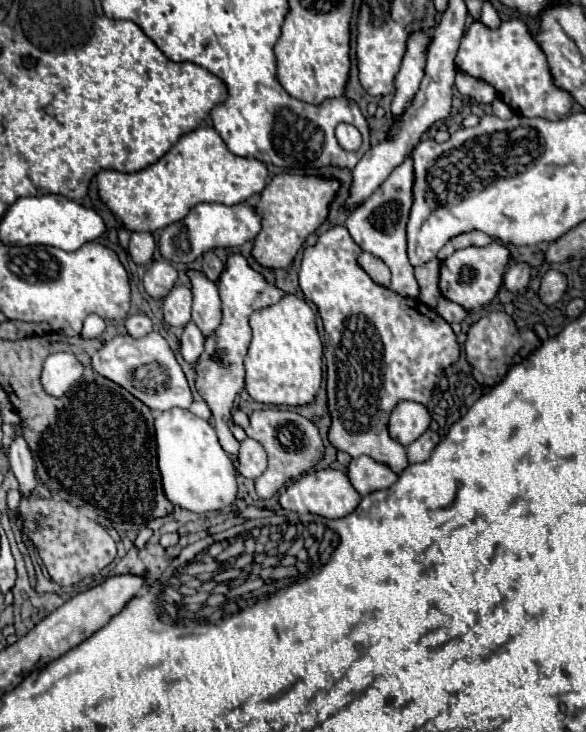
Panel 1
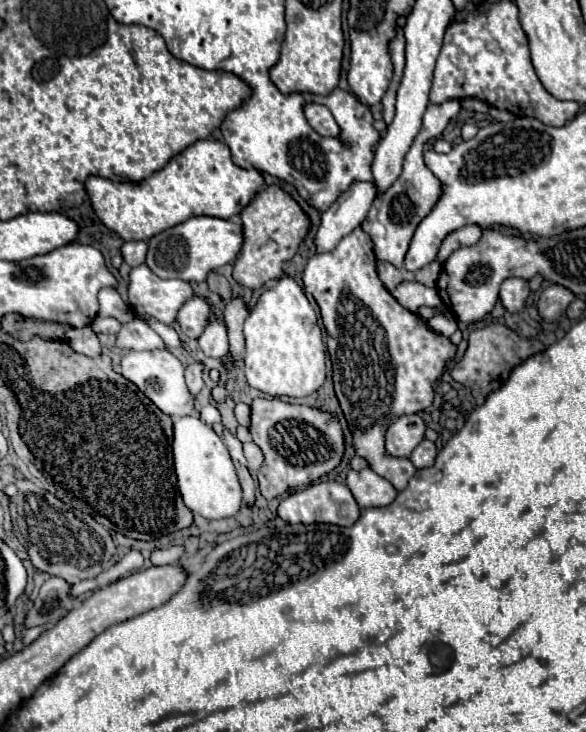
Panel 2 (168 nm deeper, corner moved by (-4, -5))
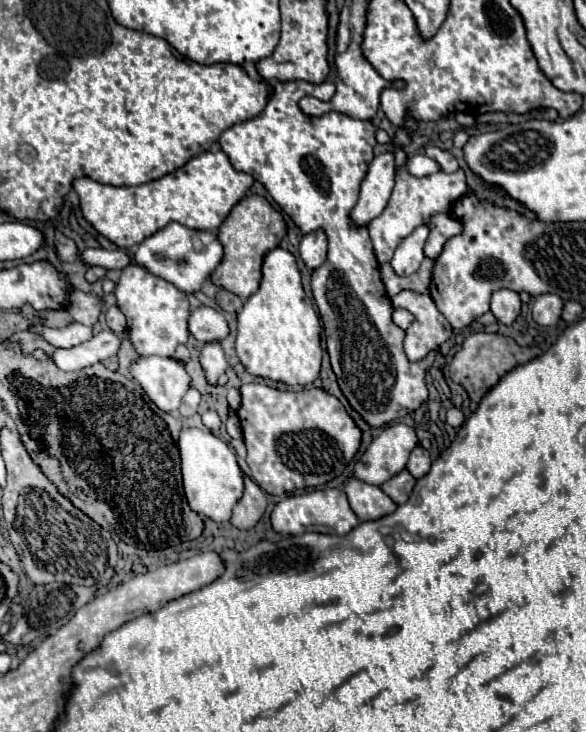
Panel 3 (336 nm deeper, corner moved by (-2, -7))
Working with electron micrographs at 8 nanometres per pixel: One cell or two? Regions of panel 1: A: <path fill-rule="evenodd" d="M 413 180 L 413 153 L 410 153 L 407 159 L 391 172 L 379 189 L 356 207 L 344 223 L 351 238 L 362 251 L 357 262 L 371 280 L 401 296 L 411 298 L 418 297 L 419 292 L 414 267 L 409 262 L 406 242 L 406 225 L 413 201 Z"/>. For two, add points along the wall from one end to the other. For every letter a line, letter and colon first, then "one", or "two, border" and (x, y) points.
A: two, border (362, 252), (367, 251), (375, 255), (387, 266), (389, 270), (388, 286)

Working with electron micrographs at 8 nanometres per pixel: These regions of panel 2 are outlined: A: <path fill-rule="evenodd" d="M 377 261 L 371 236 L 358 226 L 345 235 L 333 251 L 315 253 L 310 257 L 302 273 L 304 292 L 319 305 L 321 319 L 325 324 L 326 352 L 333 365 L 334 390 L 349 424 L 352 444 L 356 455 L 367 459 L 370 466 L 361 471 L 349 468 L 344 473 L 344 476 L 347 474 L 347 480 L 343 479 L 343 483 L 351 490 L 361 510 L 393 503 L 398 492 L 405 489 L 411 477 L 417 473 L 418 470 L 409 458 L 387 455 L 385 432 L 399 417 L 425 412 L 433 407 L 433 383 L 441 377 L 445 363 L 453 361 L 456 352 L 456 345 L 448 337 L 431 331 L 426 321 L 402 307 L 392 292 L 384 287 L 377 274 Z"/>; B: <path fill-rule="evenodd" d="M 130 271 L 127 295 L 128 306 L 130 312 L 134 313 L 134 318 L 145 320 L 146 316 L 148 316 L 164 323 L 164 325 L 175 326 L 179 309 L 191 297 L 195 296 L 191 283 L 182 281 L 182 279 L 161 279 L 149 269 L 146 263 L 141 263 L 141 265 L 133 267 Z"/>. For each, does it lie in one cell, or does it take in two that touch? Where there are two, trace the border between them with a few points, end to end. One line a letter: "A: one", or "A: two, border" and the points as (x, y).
A: two, border (369, 467), (386, 479), (398, 491)
B: one

